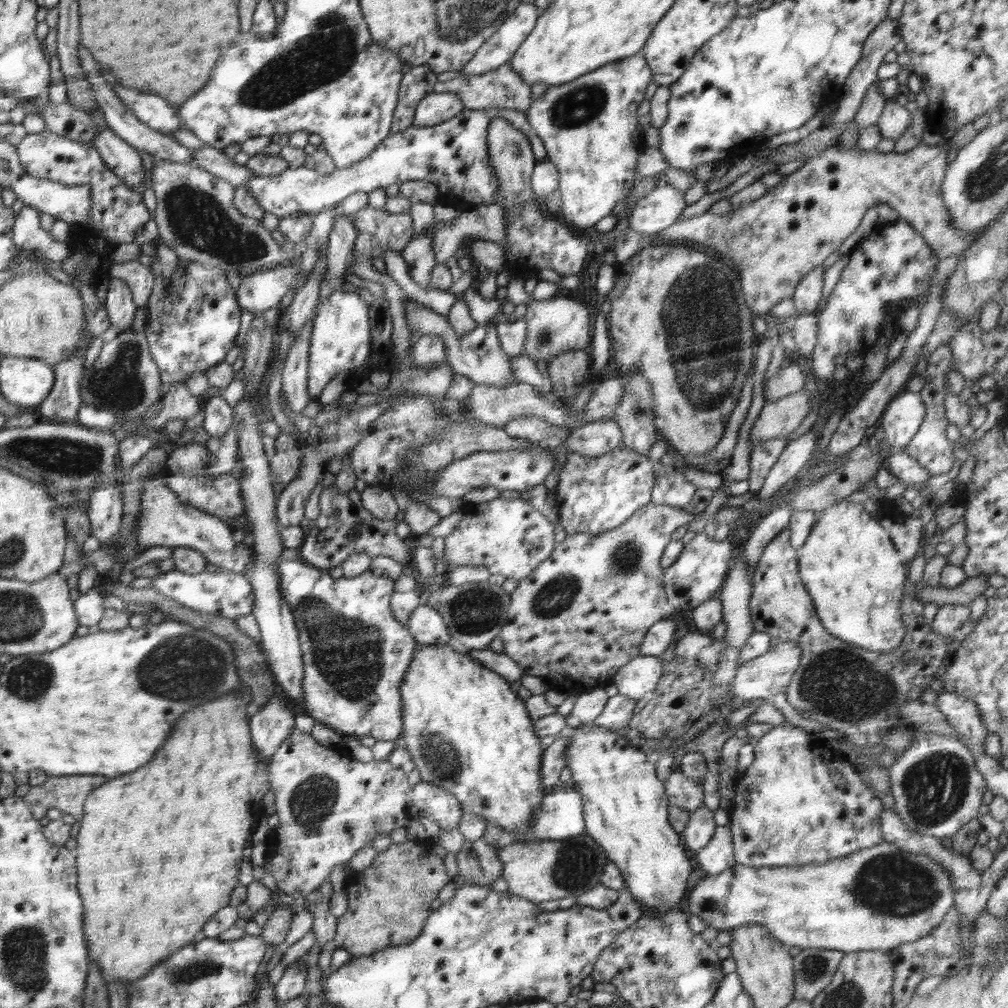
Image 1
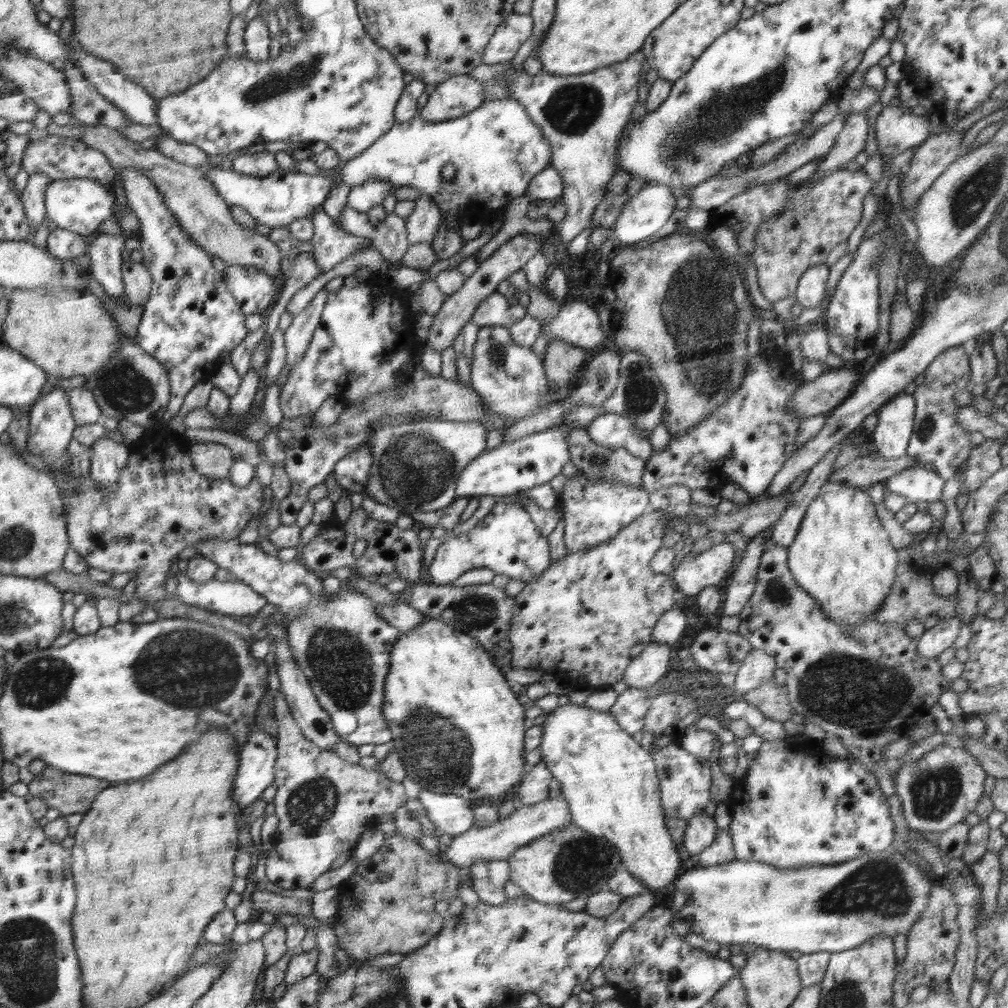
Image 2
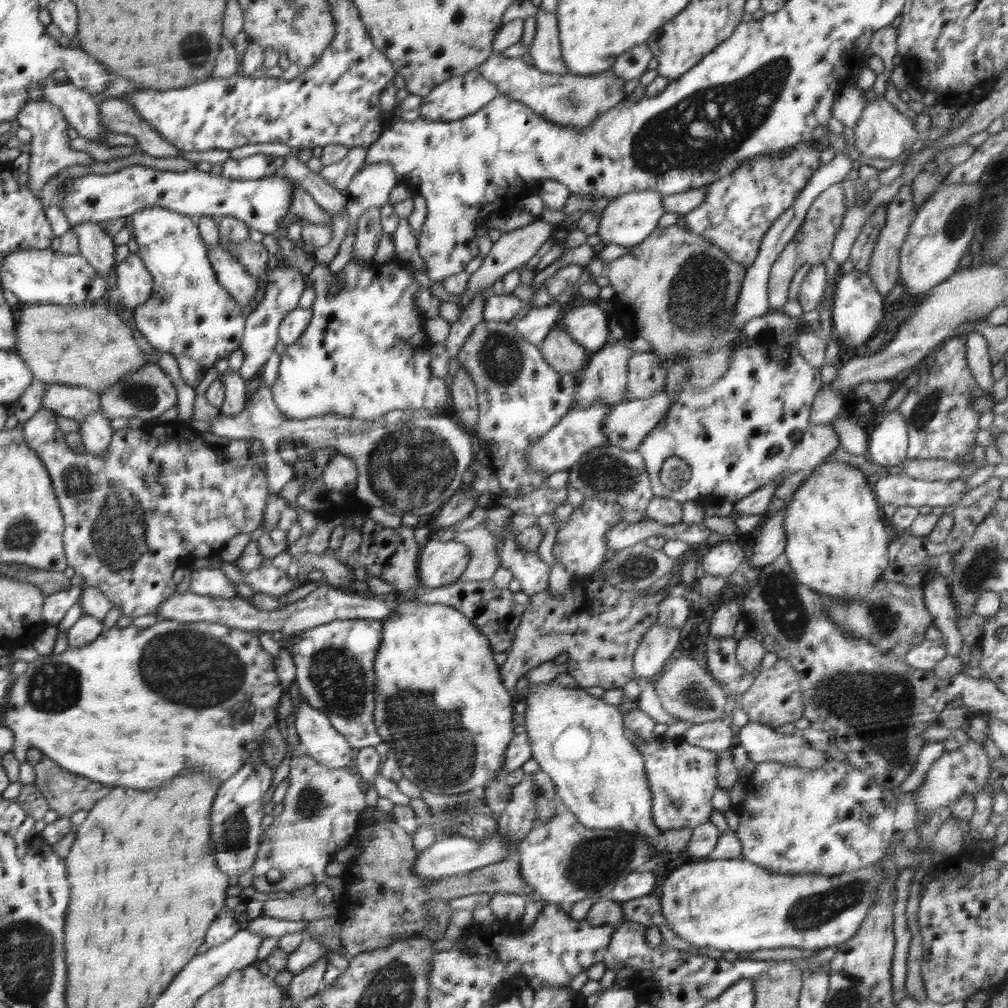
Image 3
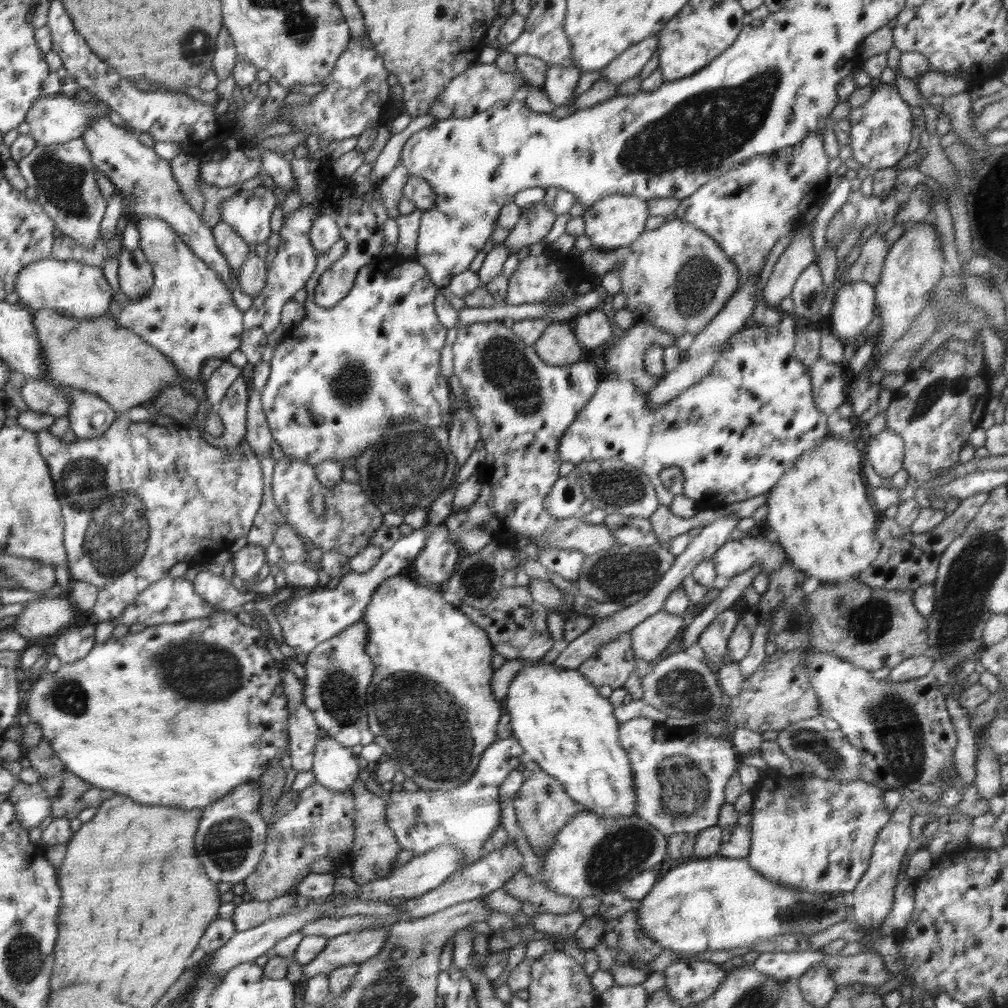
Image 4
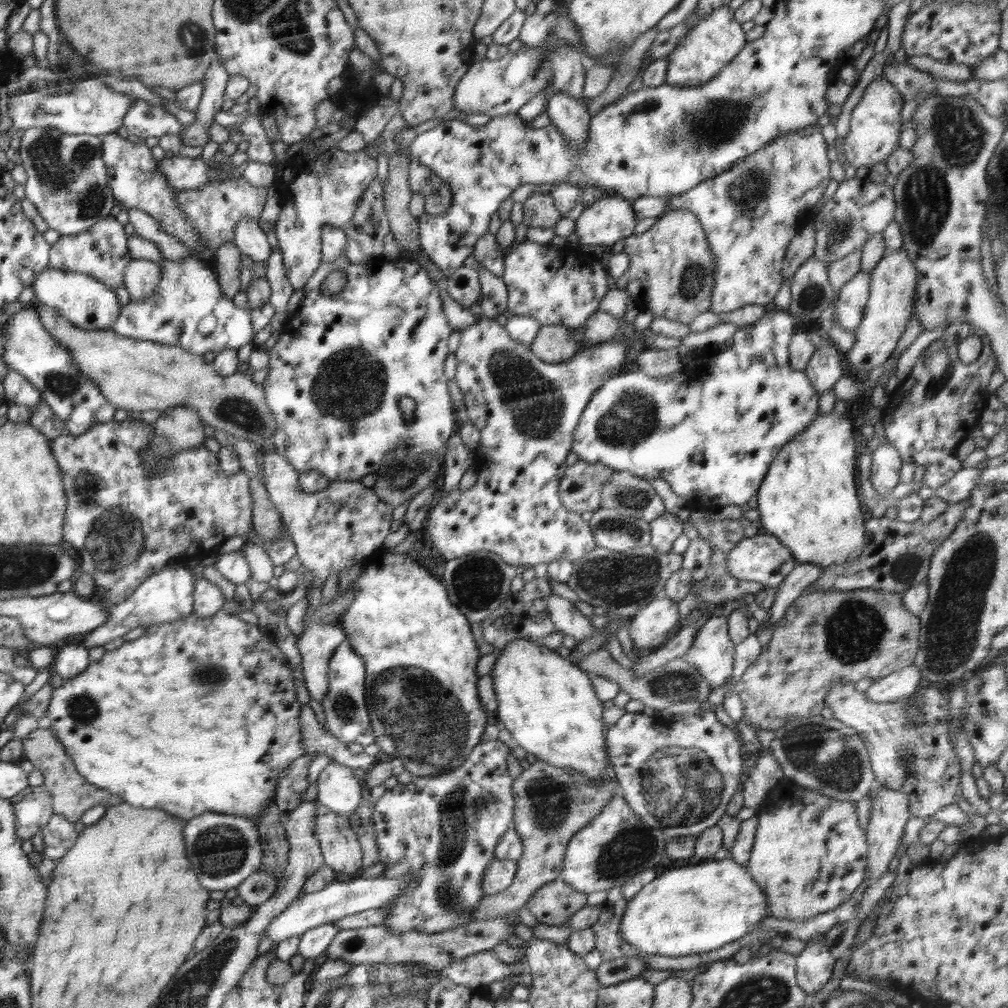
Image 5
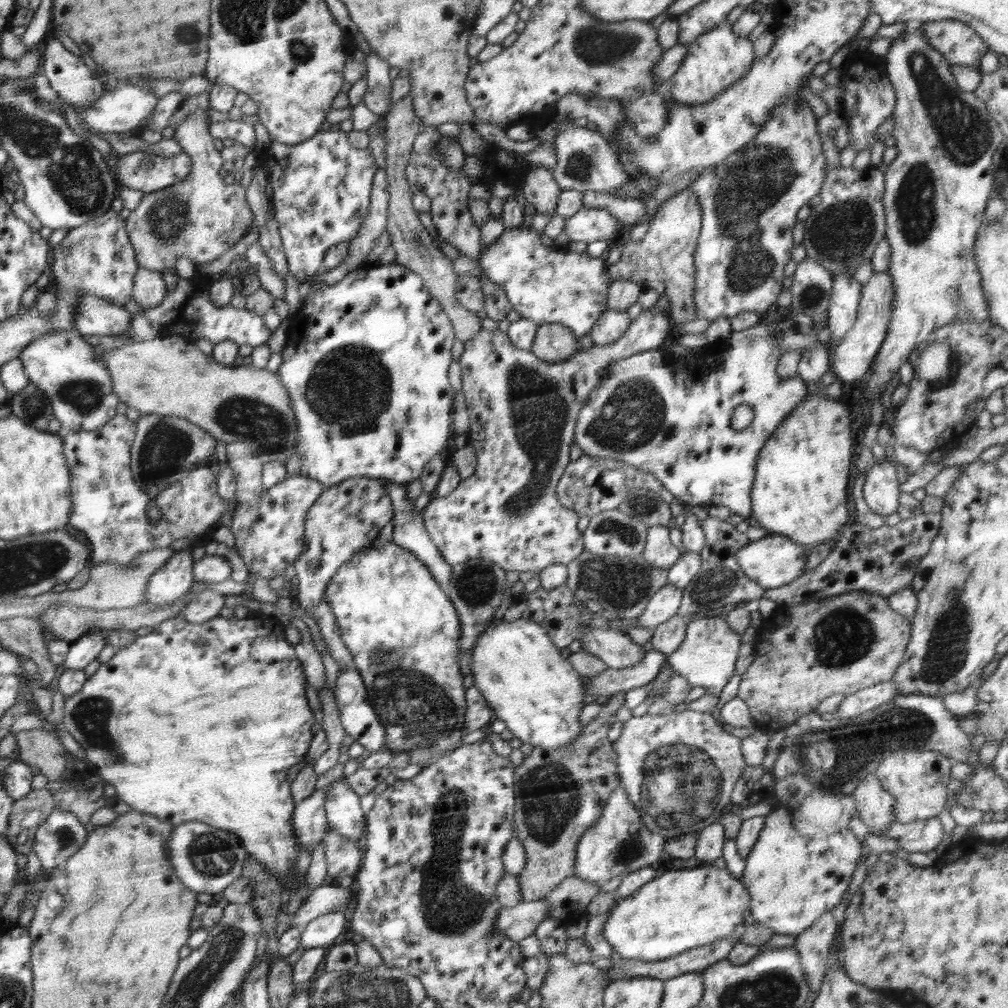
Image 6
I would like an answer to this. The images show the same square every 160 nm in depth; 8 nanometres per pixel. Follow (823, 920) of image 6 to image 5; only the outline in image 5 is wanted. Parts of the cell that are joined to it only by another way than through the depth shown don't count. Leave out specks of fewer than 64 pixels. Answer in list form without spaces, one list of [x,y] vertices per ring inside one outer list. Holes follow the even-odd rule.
[[[820,934],[812,940],[808,940],[806,948],[803,952],[800,952],[795,957],[796,964],[796,981],[798,987],[808,994],[815,994],[822,990],[822,988],[828,983],[831,976],[833,975],[835,959],[830,955],[830,950],[826,946],[825,934]]]

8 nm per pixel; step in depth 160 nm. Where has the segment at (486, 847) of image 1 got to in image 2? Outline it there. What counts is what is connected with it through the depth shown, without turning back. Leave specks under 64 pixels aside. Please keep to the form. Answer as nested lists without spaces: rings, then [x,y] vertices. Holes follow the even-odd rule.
[[[486,860],[472,862],[466,868],[470,885],[478,893],[482,903],[504,905],[504,886],[510,880],[510,867],[507,860]]]

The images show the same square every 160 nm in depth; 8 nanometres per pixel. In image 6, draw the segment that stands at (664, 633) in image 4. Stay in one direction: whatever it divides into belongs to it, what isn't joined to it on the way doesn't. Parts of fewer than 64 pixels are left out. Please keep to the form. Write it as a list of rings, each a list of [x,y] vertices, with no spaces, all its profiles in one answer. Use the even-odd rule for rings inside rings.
[[[667,582],[650,597],[642,614],[635,619],[636,624],[654,630],[658,624],[665,623],[671,616],[677,614],[682,599],[684,599],[683,591]]]

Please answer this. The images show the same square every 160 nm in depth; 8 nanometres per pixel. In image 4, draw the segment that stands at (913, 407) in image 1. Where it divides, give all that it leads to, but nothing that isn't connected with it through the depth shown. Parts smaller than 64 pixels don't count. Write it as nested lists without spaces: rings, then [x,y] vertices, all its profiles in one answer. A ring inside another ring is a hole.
[[[885,428],[877,436],[867,437],[865,443],[866,446],[864,451],[866,458],[868,458],[867,462],[870,462],[874,467],[874,471],[876,471],[878,476],[883,479],[890,479],[896,472],[903,469],[904,441],[902,441],[902,437],[894,432],[894,430]]]

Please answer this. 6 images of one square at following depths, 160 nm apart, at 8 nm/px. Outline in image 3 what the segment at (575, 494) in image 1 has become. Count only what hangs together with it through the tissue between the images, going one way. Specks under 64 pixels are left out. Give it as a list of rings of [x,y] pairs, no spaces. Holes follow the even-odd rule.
[[[584,498],[582,505],[574,508],[573,513],[566,519],[567,523],[556,534],[555,543],[552,546],[555,562],[560,563],[573,579],[587,577],[598,570],[608,552],[605,534],[610,527],[620,523],[619,514],[622,511],[626,511],[626,509],[618,503]]]

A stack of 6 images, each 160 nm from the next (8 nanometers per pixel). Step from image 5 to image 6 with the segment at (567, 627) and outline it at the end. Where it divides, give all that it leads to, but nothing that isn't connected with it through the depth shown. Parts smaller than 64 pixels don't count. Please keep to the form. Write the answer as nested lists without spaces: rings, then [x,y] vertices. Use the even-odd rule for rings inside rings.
[[[583,624],[583,635],[579,638],[584,651],[600,657],[610,668],[630,668],[638,664],[645,655],[643,645],[632,642],[630,633],[622,630],[588,628],[588,625]]]

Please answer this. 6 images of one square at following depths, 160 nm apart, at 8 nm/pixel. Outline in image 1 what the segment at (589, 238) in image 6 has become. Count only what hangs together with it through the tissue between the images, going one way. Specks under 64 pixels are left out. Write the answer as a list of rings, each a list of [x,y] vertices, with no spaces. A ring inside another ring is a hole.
[[[668,183],[658,184],[656,188],[649,192],[644,198],[636,202],[634,210],[628,214],[628,228],[642,235],[656,235],[662,230],[675,224],[688,204],[685,201],[685,195],[678,189]]]

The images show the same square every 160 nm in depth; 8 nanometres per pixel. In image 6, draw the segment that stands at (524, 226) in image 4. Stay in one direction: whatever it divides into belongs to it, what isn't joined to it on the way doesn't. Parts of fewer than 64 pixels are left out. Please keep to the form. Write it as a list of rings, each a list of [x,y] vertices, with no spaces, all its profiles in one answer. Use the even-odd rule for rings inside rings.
[[[539,164],[532,166],[525,175],[523,198],[530,204],[534,204],[537,213],[553,213],[561,191],[552,169]]]

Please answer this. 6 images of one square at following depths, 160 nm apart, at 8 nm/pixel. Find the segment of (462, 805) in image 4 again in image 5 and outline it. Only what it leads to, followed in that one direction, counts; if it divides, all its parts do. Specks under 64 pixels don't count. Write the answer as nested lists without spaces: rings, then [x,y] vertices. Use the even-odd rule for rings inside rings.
[[[499,739],[497,740],[482,740],[468,755],[468,758],[461,764],[460,767],[453,768],[448,772],[443,772],[441,775],[413,777],[408,784],[398,783],[391,789],[386,789],[385,793],[373,804],[373,823],[375,836],[377,837],[378,856],[380,862],[387,866],[383,872],[386,878],[400,878],[411,874],[413,879],[407,886],[407,889],[400,893],[396,899],[391,900],[390,904],[383,908],[388,910],[388,918],[383,926],[392,928],[392,931],[418,931],[428,935],[444,933],[452,930],[452,928],[466,925],[466,915],[472,915],[474,909],[478,907],[478,903],[486,895],[483,891],[482,881],[488,868],[488,865],[495,859],[495,848],[504,836],[504,833],[513,826],[513,810],[514,810],[514,795],[512,792],[513,778],[507,769],[507,756],[512,753],[514,744],[506,745]]]

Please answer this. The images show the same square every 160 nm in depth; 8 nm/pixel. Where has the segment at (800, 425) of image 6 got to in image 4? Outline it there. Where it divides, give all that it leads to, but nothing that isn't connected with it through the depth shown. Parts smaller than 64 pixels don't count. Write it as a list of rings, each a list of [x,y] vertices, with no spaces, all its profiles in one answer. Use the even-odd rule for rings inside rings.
[[[830,434],[828,440],[804,452],[794,468],[790,468],[768,492],[767,525],[771,536],[785,550],[789,564],[811,578],[811,583],[842,583],[856,579],[874,563],[881,544],[877,539],[876,512],[869,497],[869,486],[863,476],[860,447]]]

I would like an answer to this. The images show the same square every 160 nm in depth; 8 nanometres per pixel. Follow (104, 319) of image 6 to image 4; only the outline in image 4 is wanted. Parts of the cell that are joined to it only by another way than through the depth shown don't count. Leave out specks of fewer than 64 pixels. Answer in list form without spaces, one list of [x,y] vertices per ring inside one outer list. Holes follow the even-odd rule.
[[[45,258],[25,266],[17,276],[15,287],[20,304],[31,311],[57,309],[62,306],[62,314],[80,320],[90,320],[109,314],[112,290],[106,282],[102,267],[84,264],[78,260],[56,260]]]

